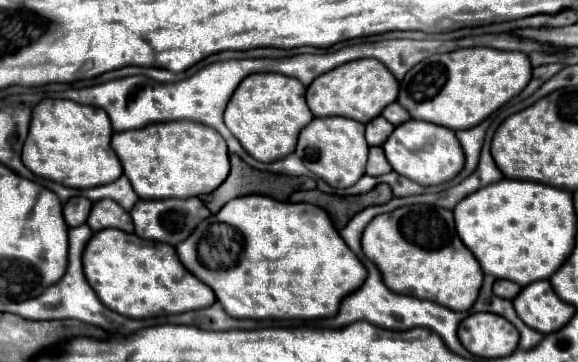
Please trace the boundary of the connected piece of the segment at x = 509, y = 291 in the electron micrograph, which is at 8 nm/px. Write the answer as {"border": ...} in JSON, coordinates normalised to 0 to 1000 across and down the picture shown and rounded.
{"border":[[[858,776],[855,782],[855,809],[862,815],[862,820],[872,820],[872,826],[889,826],[896,809],[900,809],[900,787],[893,787],[893,782],[886,782],[886,776]]]}

